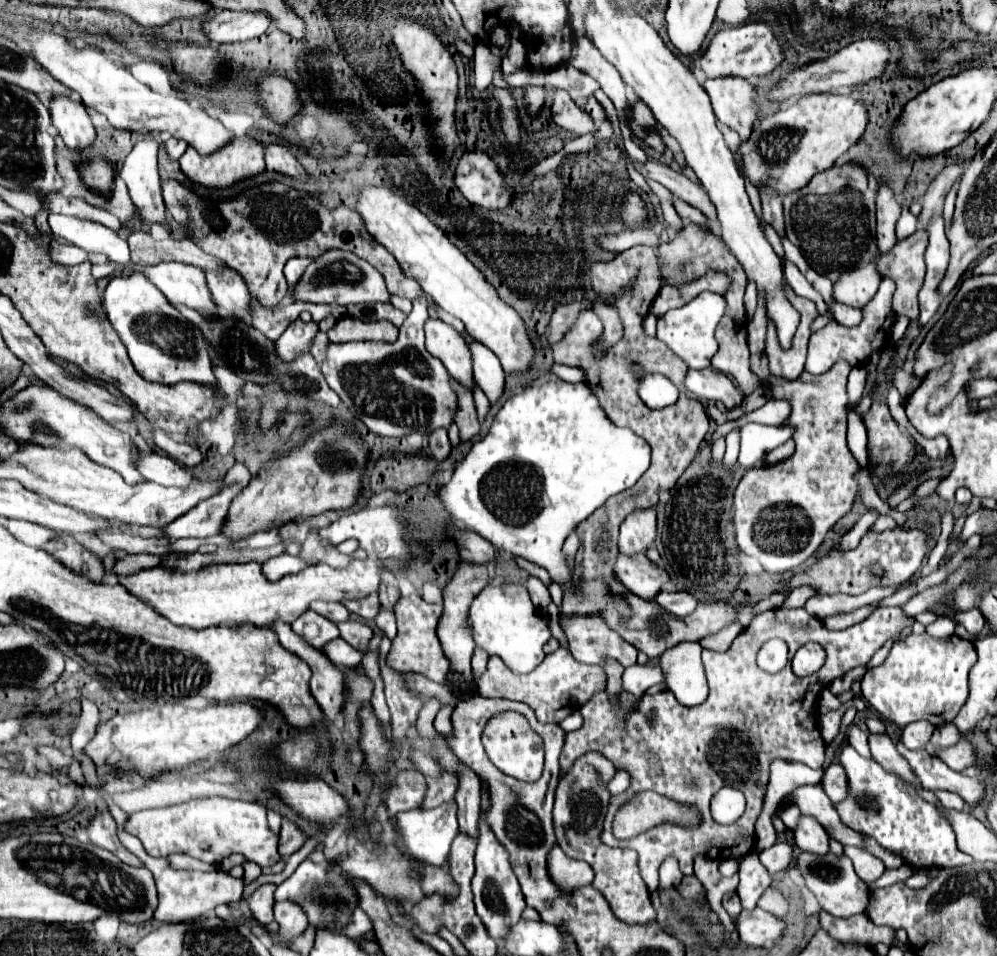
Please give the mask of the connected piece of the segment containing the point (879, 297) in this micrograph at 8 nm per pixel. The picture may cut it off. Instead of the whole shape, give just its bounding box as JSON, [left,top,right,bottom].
[804,278,894,374]

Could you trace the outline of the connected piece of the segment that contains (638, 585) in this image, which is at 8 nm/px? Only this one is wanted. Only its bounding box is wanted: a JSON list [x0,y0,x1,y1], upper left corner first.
[614,554,668,600]

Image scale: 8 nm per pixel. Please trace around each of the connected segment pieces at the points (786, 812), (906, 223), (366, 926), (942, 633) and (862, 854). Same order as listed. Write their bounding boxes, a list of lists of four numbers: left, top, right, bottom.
[[780,804,800,828],[896,206,918,238],[346,908,372,938],[926,618,954,638],[844,846,886,882]]

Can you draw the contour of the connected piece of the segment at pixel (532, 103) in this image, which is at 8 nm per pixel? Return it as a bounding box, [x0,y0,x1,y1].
[524,86,546,116]

